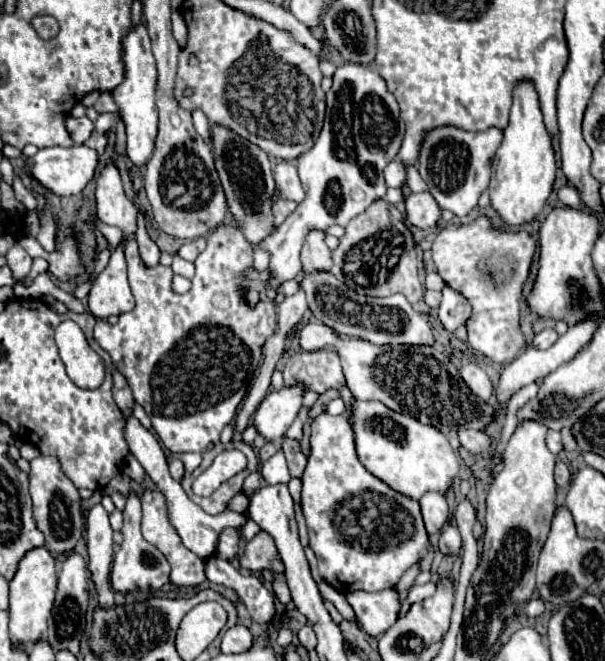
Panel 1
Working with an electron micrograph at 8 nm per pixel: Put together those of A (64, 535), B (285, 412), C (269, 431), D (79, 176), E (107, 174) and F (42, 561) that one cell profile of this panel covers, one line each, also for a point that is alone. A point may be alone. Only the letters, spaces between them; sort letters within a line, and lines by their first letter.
A
B C
D
E
F

